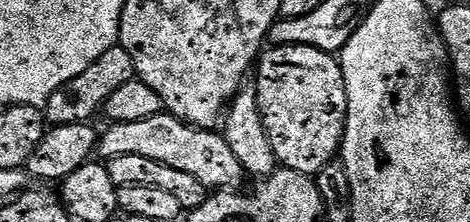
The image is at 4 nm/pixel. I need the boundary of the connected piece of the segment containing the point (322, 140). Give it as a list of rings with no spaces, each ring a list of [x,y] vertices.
[[[277,45],[260,56],[257,73],[258,69],[259,79],[253,88],[280,166],[302,173],[304,178],[314,178],[330,161],[340,156],[343,147],[343,133],[347,129],[347,92],[342,64],[332,54],[317,47]]]

